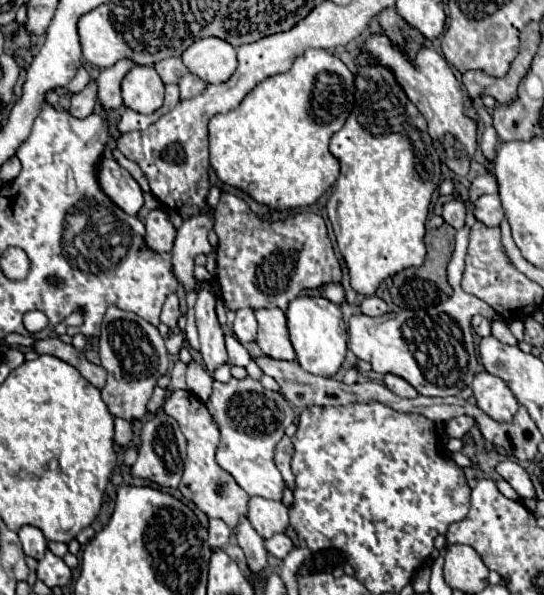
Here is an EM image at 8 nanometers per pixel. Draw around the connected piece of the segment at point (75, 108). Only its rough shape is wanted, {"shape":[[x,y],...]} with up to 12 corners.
{"shape":[[96,82],[72,96],[68,112],[86,118],[94,112]]}

